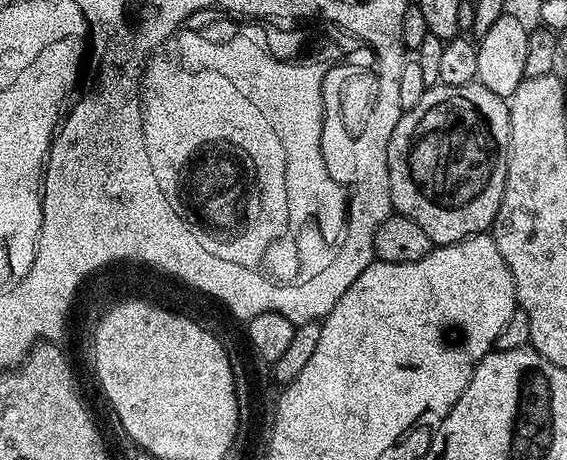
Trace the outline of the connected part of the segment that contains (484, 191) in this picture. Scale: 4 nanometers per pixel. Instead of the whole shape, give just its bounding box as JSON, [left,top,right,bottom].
[388,84,510,246]

